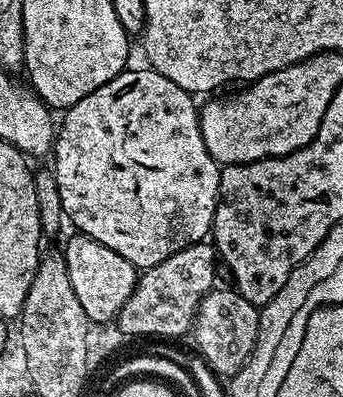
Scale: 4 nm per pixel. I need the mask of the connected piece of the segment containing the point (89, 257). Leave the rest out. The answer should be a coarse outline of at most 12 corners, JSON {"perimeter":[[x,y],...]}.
{"perimeter":[[84,235],[63,246],[90,322],[112,322],[139,270]]}

